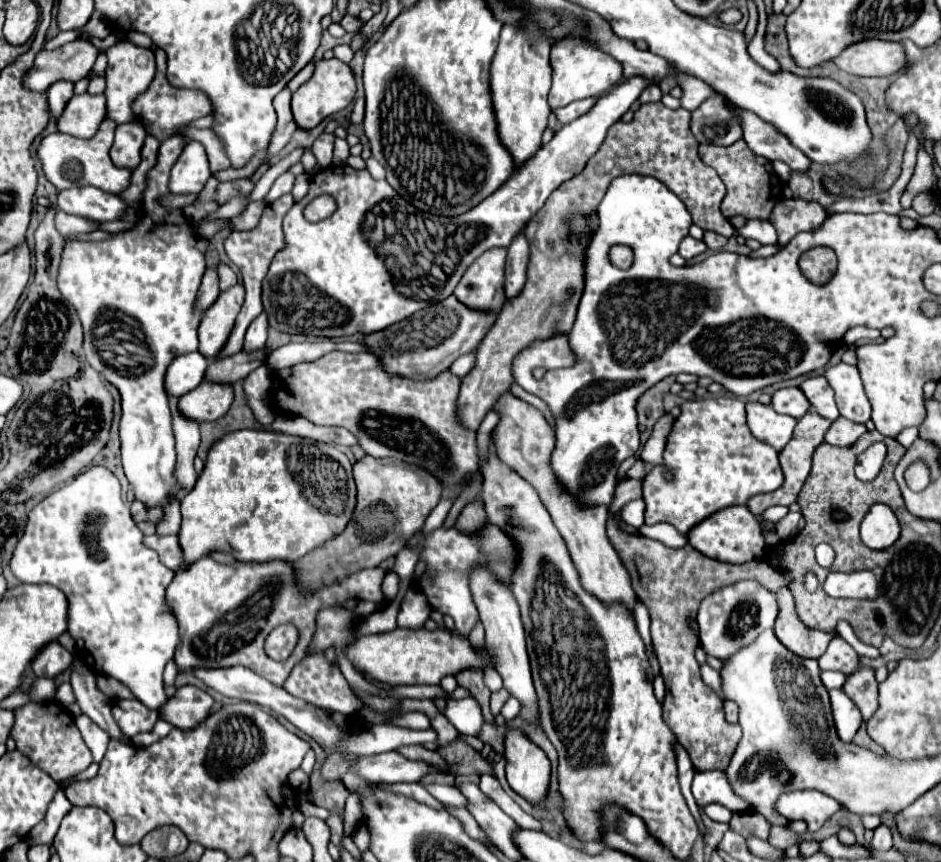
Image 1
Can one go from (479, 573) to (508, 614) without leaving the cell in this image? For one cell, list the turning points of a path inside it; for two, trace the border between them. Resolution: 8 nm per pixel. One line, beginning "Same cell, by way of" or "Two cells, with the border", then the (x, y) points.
Same cell, by way of (499, 591)

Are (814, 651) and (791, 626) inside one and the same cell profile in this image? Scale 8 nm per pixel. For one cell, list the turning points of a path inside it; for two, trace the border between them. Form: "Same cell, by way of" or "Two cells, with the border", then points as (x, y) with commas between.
Same cell, by way of (811, 653)

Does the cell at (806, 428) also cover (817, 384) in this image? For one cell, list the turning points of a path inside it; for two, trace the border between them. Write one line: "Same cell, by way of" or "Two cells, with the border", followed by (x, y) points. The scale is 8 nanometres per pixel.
Two cells, with the border (812, 410), (814, 412), (817, 412), (820, 416), (822, 416), (822, 418), (827, 418), (828, 420), (832, 421)

